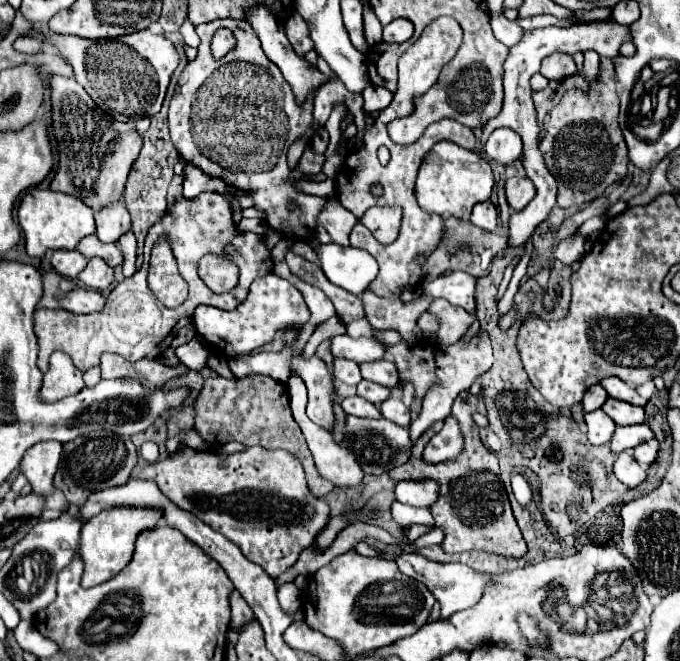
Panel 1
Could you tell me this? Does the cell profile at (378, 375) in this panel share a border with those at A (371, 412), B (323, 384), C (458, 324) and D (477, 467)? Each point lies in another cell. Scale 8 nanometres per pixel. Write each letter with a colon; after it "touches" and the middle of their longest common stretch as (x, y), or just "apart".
A: apart
B: apart
C: apart
D: apart

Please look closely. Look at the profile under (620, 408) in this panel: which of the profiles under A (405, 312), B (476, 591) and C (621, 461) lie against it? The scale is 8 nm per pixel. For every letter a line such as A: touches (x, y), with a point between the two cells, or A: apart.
A: apart
B: apart
C: apart

